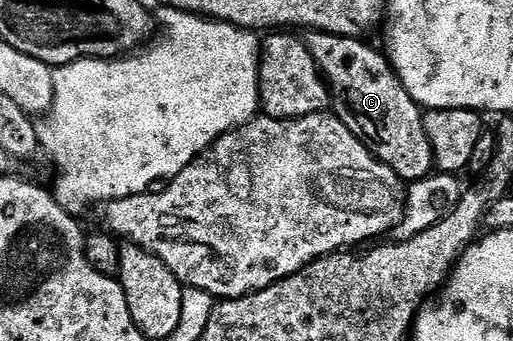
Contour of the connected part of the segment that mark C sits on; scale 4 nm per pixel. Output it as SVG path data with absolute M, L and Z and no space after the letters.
M309 31L306 43L325 81L330 85L331 111L368 147L370 154L374 154L382 163L390 166L390 170L394 170L394 174L398 174L405 182L433 175L436 159L430 146L430 138L426 138L424 112L420 105L414 102L414 98L410 98L410 94L392 71L387 55L381 49L379 52L378 49L371 48L363 39L329 32Z

